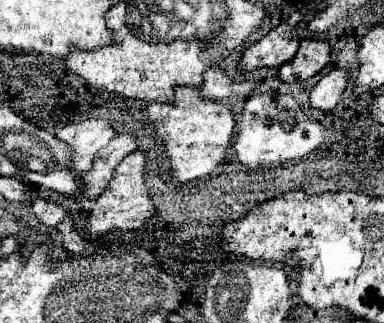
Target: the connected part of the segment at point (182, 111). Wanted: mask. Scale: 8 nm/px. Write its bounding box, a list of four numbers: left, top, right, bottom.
[156,86,236,183]

